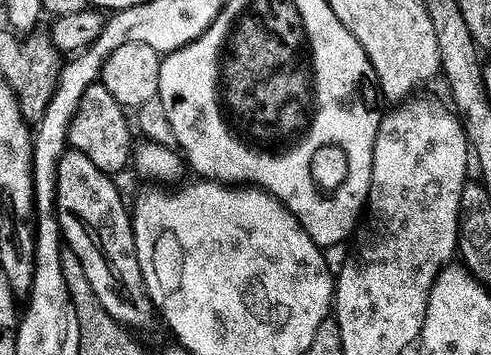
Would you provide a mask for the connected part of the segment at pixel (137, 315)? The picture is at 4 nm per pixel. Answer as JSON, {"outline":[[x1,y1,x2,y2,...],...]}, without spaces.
{"outline":[[66,150,56,163,56,217,60,223,60,234,67,251,73,252,90,282,96,300,119,324,129,330,148,328,154,320,154,309,148,291,144,288,142,270,138,266,134,234,132,233,132,218,129,205,124,205,120,192,109,173,98,170,86,154]]}

